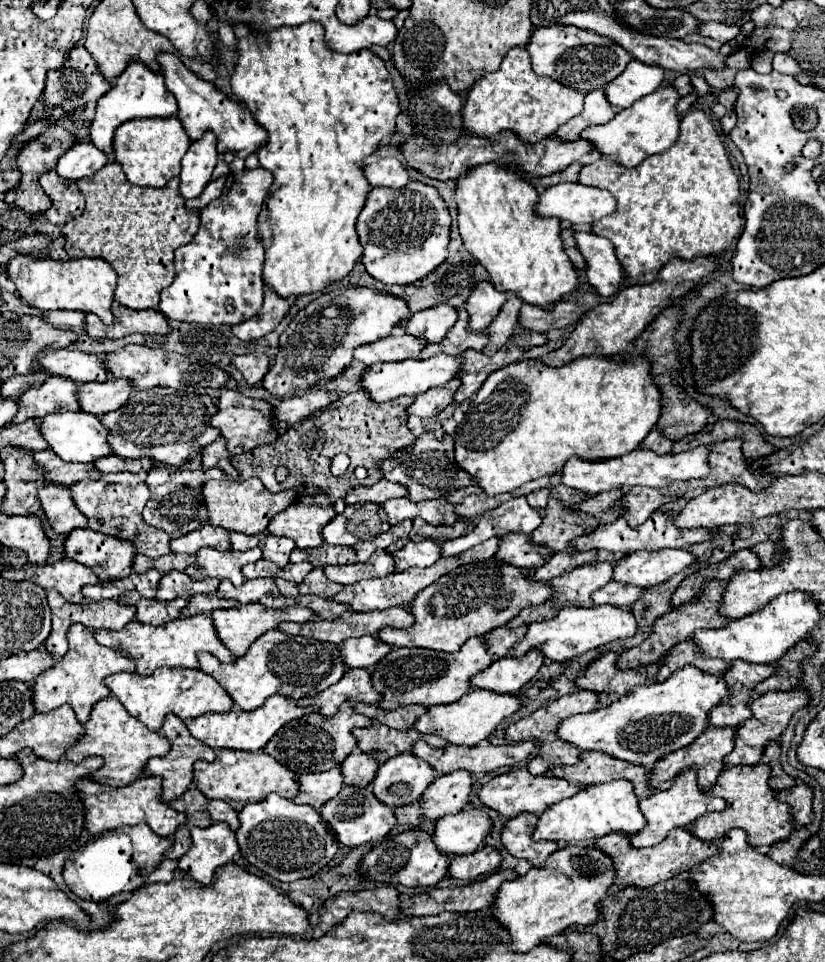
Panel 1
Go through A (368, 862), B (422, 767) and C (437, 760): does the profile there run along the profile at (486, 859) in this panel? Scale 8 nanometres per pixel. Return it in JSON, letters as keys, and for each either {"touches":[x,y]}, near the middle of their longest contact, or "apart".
{"A":{"touches":[448,866]},"B":"apart","C":"apart"}

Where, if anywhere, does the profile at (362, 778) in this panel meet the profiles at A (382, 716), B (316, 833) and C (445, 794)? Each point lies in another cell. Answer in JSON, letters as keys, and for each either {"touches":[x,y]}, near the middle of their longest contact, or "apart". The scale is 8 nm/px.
{"A":"apart","B":"apart","C":"apart"}

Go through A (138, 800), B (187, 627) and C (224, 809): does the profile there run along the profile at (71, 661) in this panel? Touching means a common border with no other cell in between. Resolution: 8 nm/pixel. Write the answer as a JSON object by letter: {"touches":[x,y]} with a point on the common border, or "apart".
{"A":"apart","B":{"touches":[115,649]},"C":"apart"}

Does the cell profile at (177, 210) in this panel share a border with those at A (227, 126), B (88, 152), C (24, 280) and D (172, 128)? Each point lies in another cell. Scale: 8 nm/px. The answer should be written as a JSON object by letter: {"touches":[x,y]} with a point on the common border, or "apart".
{"A":"apart","B":{"touches":[96,172]},"C":{"touches":[108,263]},"D":{"touches":[136,184]}}

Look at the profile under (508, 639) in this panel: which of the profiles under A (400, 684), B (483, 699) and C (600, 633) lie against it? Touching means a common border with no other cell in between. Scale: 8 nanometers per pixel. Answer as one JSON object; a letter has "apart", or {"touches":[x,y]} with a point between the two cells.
{"A":{"touches":[488,649]},"B":"apart","C":{"touches":[520,640]}}

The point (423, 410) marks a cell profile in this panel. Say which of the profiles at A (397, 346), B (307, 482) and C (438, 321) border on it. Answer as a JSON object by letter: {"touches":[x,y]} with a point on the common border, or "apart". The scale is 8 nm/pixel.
{"A":"apart","B":{"touches":[410,406]},"C":"apart"}

